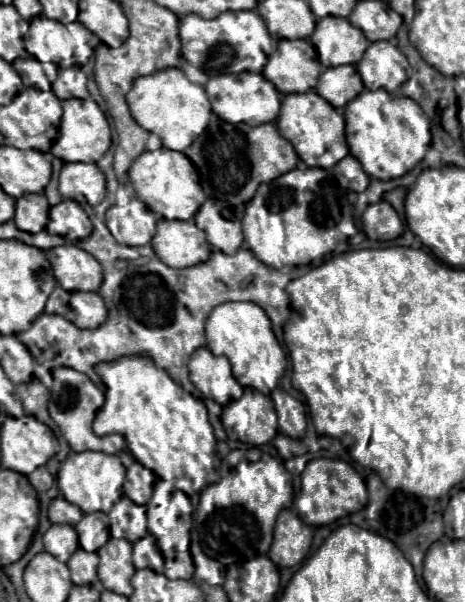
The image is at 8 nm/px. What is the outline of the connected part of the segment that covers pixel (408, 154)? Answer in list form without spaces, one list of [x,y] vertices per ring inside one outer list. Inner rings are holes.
[[[365,90],[345,106],[345,136],[351,156],[379,180],[391,180],[413,170],[431,144],[429,118],[411,98],[397,100],[385,90]]]

